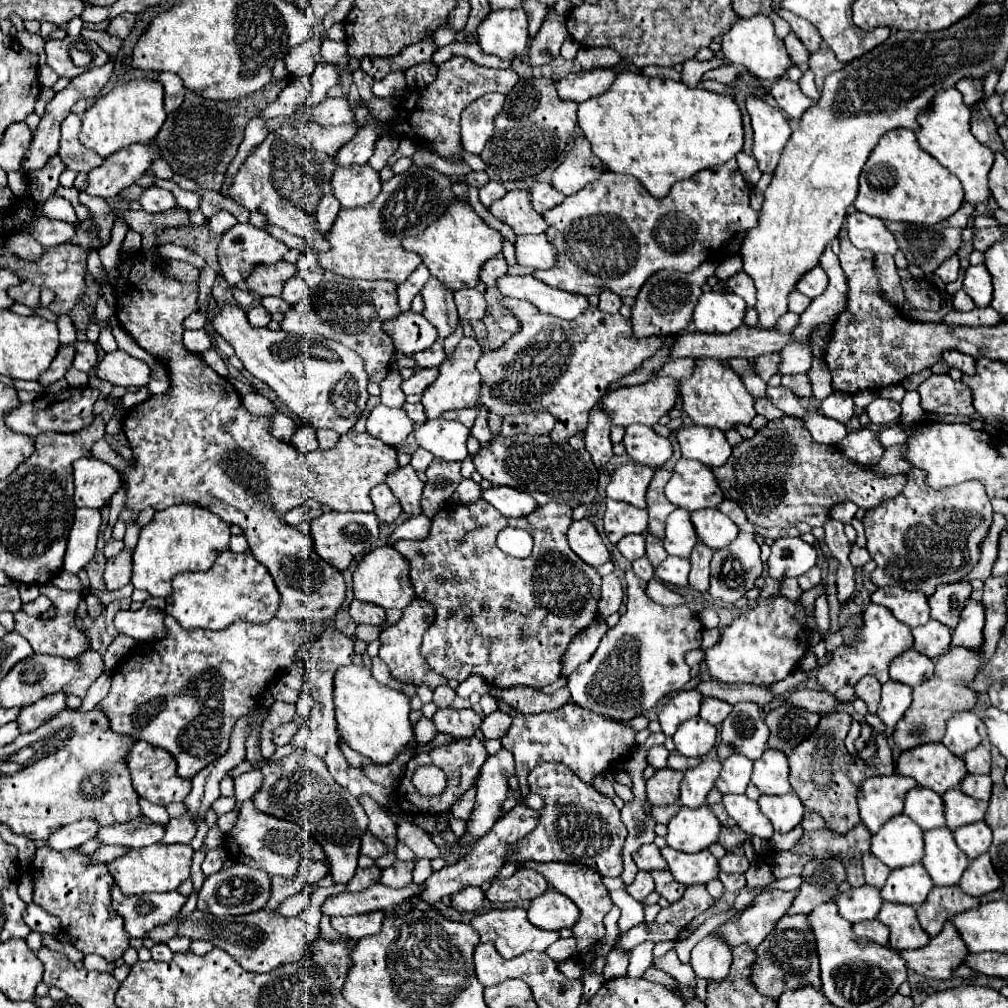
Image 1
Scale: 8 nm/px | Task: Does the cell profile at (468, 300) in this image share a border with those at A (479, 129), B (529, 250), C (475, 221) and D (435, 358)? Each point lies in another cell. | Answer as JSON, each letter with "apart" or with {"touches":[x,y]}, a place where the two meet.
{"A":"apart","B":"apart","C":{"touches":[463,288]},"D":"apart"}

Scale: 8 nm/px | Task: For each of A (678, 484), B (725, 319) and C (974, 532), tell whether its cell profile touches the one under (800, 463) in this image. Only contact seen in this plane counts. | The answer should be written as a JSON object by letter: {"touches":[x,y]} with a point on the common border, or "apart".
{"A":{"touches":[718,483]},"B":"apart","C":{"touches":[890,497]}}

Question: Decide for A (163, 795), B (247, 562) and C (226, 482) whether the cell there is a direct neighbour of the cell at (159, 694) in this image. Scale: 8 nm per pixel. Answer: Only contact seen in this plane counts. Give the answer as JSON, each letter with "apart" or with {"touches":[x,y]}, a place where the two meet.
{"A":{"touches":[166,752]},"B":{"touches":[216,629]},"C":{"touches":[294,619]}}

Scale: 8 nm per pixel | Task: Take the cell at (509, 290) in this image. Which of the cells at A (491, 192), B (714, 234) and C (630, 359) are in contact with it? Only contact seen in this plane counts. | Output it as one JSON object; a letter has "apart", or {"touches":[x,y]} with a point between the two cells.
{"A":"apart","B":{"touches":[558,288]},"C":{"touches":[554,315]}}

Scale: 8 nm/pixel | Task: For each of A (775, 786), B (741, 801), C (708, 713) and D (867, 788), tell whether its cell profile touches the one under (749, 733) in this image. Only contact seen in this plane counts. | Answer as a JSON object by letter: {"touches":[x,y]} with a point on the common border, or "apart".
{"A":{"touches":[761,754]},"B":"apart","C":{"touches":[726,717]},"D":"apart"}

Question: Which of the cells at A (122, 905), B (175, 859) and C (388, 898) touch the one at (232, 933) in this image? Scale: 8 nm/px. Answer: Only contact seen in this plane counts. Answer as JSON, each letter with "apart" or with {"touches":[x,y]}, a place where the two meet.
{"A":{"touches":[162,923]},"B":"apart","C":{"touches":[328,897]}}

